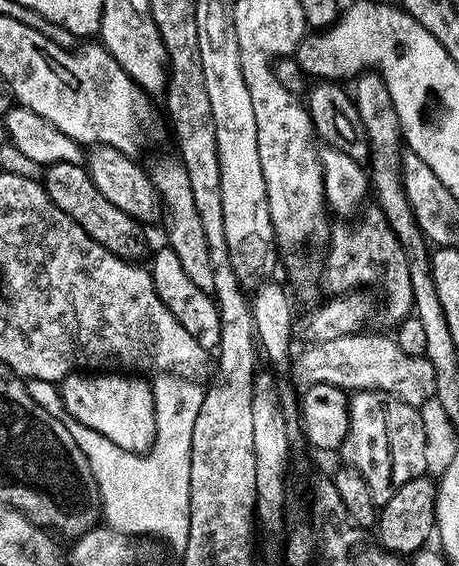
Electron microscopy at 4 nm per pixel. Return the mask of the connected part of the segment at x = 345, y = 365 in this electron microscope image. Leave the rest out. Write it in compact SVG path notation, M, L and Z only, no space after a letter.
M360 331L345 334L330 341L306 346L300 356L294 358L293 366L302 384L329 383L339 389L352 392L377 390L419 408L435 396L436 373L427 357L411 356L402 351L392 336Z

